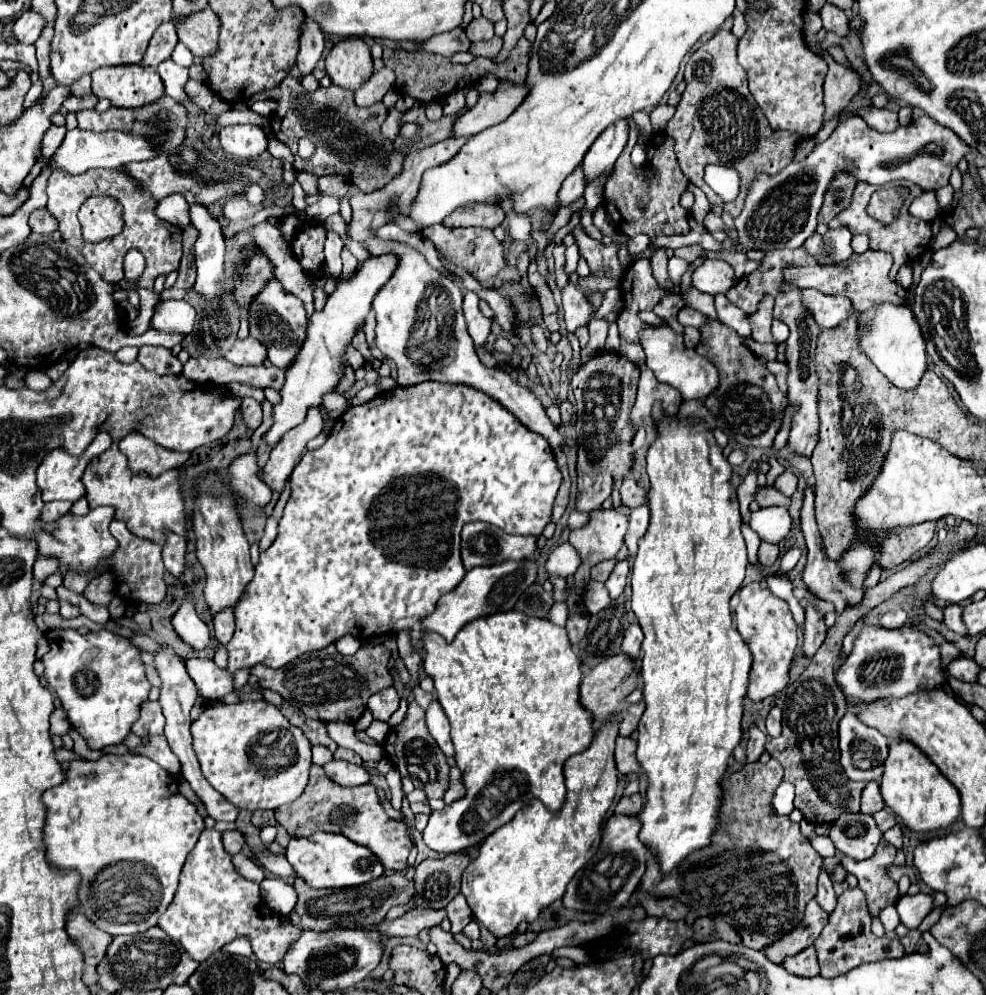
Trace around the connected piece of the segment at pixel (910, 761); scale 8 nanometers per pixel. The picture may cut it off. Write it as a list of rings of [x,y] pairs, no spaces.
[[[898,737],[888,741],[888,757],[884,761],[884,775],[880,781],[886,805],[912,829],[920,833],[948,827],[960,817],[958,789],[938,771],[938,767],[908,739]]]

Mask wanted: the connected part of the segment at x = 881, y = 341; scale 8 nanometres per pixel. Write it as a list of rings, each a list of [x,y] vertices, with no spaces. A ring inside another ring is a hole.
[[[886,303],[884,307],[872,307],[872,311],[864,311],[862,315],[864,323],[858,325],[862,351],[866,351],[868,359],[872,359],[872,363],[888,377],[892,385],[900,389],[914,389],[926,371],[926,351],[924,337],[912,309],[892,307]]]

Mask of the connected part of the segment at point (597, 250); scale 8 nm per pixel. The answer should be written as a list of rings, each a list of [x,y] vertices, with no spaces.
[[[582,225],[570,229],[570,233],[576,239],[580,255],[590,265],[590,271],[598,271],[600,267],[608,265],[612,277],[620,277],[622,275],[622,267],[620,267],[620,259],[618,259],[618,243],[624,243],[622,235],[618,239],[614,239],[610,245],[604,245],[602,241],[596,241],[596,239],[588,237],[586,231],[582,229]]]

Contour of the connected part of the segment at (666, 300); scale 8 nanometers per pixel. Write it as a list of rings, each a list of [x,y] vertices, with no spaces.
[[[666,295],[660,299],[660,303],[654,307],[654,313],[664,319],[674,331],[684,331],[684,327],[678,323],[678,311],[684,307],[684,301],[680,295]]]

